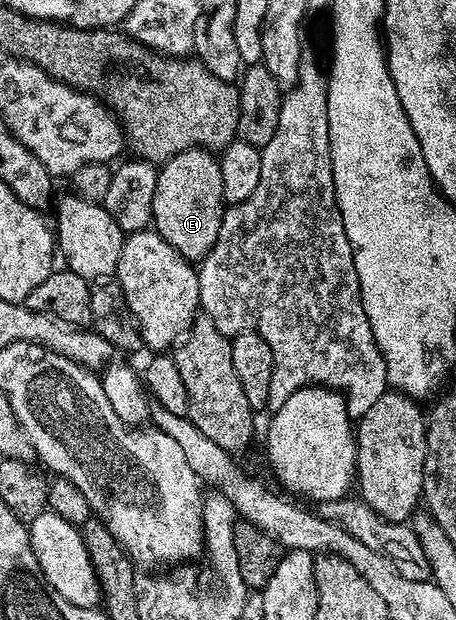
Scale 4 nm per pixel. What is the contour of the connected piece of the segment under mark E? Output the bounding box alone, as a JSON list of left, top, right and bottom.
[152,147,226,265]

